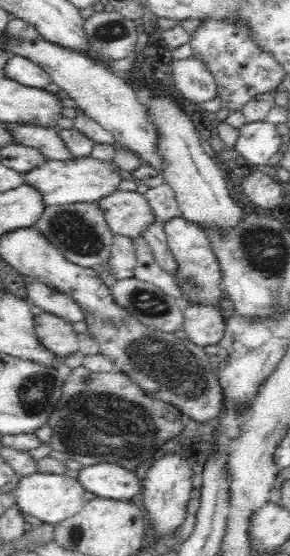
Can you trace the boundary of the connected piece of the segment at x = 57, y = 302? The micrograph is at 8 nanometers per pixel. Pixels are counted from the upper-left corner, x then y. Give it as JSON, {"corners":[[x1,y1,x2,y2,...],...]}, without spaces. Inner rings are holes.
{"corners":[[33,281,25,286,27,286,25,292,29,300,37,307,41,307,44,312,55,314,72,324,83,321,83,309,71,296,39,281]]}

